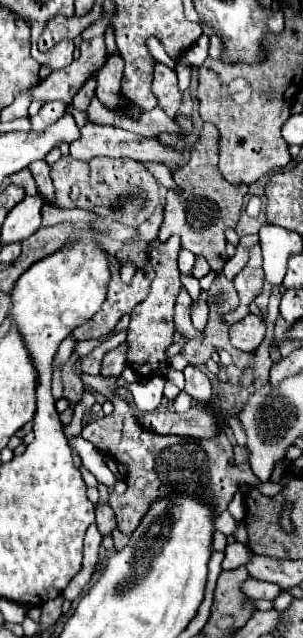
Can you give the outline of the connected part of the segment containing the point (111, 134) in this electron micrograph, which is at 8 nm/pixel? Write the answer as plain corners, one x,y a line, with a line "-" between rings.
87,122
81,128
81,138
71,144
69,154
75,160
91,160
95,156
107,156
107,158
131,158
137,162
159,162
165,166
175,166
181,160
181,152
173,150
171,146
163,146
159,140
147,140
147,138
135,136
133,132
125,132
115,126
99,126
93,122

